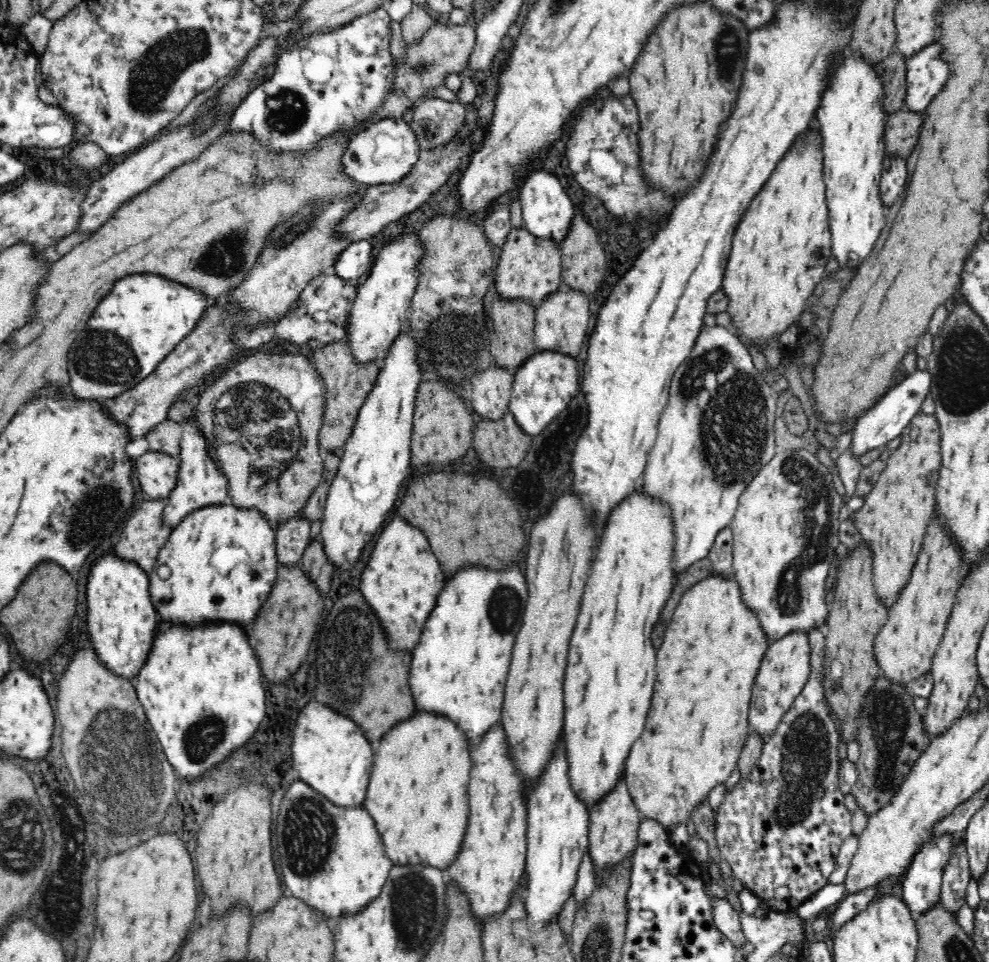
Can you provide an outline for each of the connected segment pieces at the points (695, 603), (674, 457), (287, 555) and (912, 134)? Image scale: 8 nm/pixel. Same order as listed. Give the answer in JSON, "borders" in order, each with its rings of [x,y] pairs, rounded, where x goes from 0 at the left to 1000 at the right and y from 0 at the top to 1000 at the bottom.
{"borders":[[[[720,594],[712,602],[708,602],[705,606],[700,607],[690,622],[688,622],[686,630],[681,633],[675,655],[672,656],[670,667],[667,674],[664,675],[664,703],[661,719],[659,719],[657,738],[652,746],[651,759],[649,759],[649,763],[639,773],[631,794],[633,815],[635,816],[636,824],[639,826],[641,837],[643,837],[643,841],[645,841],[648,847],[659,852],[664,852],[669,859],[675,861],[680,857],[686,857],[686,854],[694,854],[698,850],[698,844],[702,843],[704,838],[707,838],[708,832],[714,830],[716,823],[722,817],[734,813],[738,802],[746,794],[747,786],[758,761],[757,736],[759,719],[778,668],[779,666],[768,649],[766,638],[752,627],[748,608],[741,597],[740,599],[732,599],[727,595]]],[[[715,334],[708,347],[706,347],[706,351],[704,351],[698,370],[696,370],[680,389],[676,403],[676,417],[674,418],[672,427],[668,430],[664,455],[657,469],[652,490],[647,499],[648,505],[653,514],[658,514],[658,516],[662,516],[662,518],[672,520],[678,530],[681,555],[684,555],[684,565],[681,565],[681,587],[684,587],[684,596],[690,595],[690,593],[702,586],[702,584],[715,579],[722,567],[726,553],[729,553],[730,549],[737,548],[738,541],[741,540],[742,532],[746,526],[746,520],[750,511],[752,511],[754,503],[758,501],[759,496],[766,491],[766,488],[770,486],[775,480],[779,480],[779,476],[783,476],[783,470],[785,470],[785,459],[783,458],[783,437],[785,437],[783,426],[785,426],[785,416],[785,409],[782,407],[780,401],[771,394],[769,387],[764,384],[764,380],[760,376],[758,364],[756,364],[752,356],[746,352],[742,343],[740,341],[734,342],[722,335]]],[[[306,532],[283,543],[278,549],[280,583],[287,587],[303,587],[307,570],[314,563],[314,544]]],[[[914,111],[898,120],[898,132],[894,136],[894,146],[897,160],[918,164],[931,139],[931,133],[936,127],[936,116],[922,116]]]]}

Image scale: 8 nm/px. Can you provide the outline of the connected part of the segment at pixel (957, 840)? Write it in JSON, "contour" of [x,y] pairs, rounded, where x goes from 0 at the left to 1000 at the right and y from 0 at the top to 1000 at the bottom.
{"contour":[[[965,867],[961,890],[954,898],[951,917],[951,938],[964,950],[977,936],[977,921],[982,904],[975,868]]]}

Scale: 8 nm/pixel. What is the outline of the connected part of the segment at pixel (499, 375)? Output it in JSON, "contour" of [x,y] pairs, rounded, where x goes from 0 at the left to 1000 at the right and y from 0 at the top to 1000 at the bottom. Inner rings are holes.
{"contour":[[[495,378],[489,387],[479,387],[477,398],[476,420],[479,428],[487,433],[503,437],[515,426],[519,389],[509,380]]]}

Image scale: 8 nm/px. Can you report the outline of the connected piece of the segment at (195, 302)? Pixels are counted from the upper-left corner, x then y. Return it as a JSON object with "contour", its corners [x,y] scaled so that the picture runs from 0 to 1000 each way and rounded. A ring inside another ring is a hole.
{"contour":[[[131,285],[125,287],[125,289],[121,289],[121,291],[117,291],[117,293],[113,295],[112,301],[113,304],[111,304],[109,308],[105,308],[103,314],[95,320],[95,326],[93,326],[91,333],[87,335],[87,341],[82,343],[83,347],[79,347],[77,353],[75,353],[71,364],[69,365],[68,386],[70,395],[69,401],[67,402],[67,410],[68,412],[72,412],[72,414],[84,417],[99,417],[107,414],[115,414],[115,412],[119,412],[119,410],[123,410],[123,407],[135,403],[135,400],[140,399],[142,395],[146,395],[148,391],[156,387],[156,383],[158,383],[160,378],[162,378],[162,376],[164,376],[164,374],[166,374],[166,372],[168,372],[168,370],[178,362],[178,359],[186,352],[191,345],[198,342],[203,328],[208,324],[206,310],[209,308],[206,307],[204,302],[188,299],[188,297],[184,297],[184,295],[180,293],[172,293],[172,291],[164,289],[164,287],[154,287],[154,285]]]}

